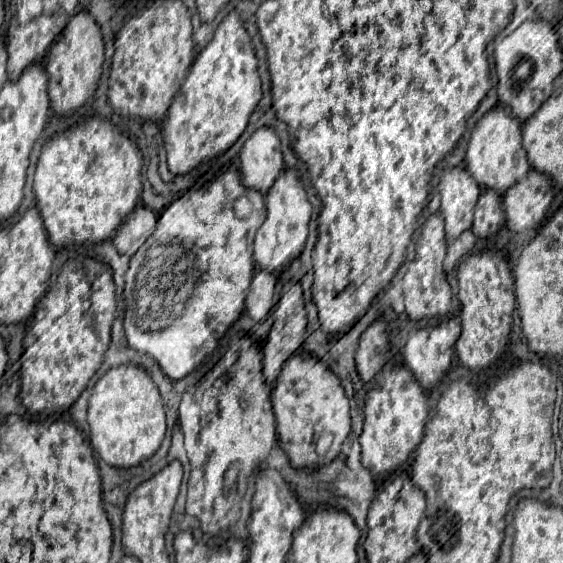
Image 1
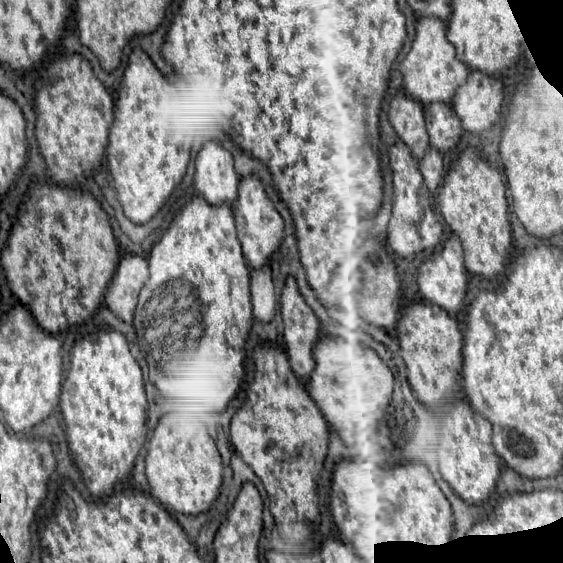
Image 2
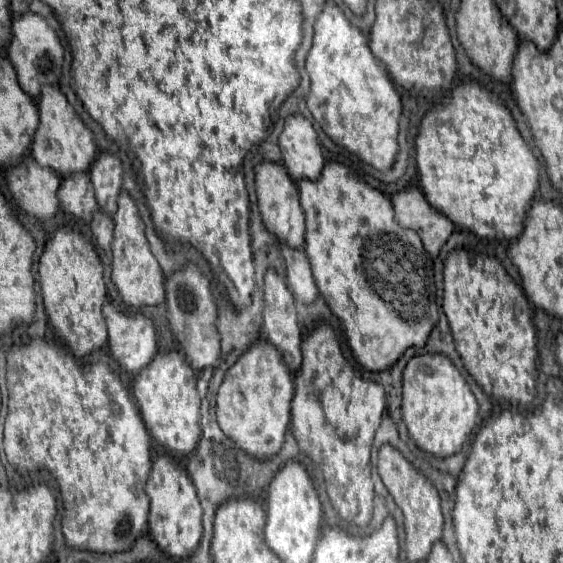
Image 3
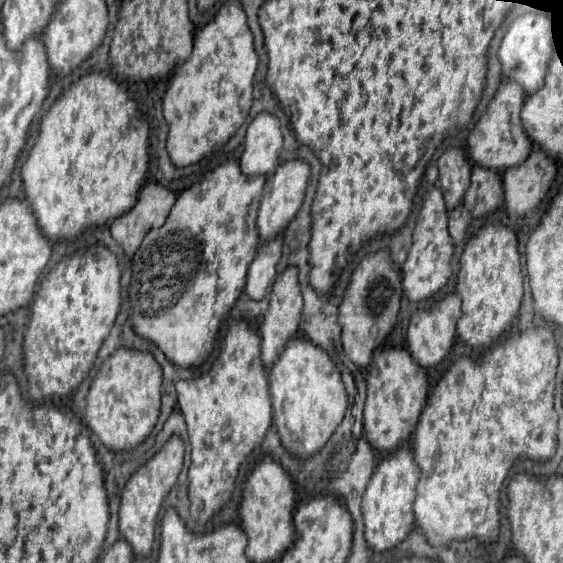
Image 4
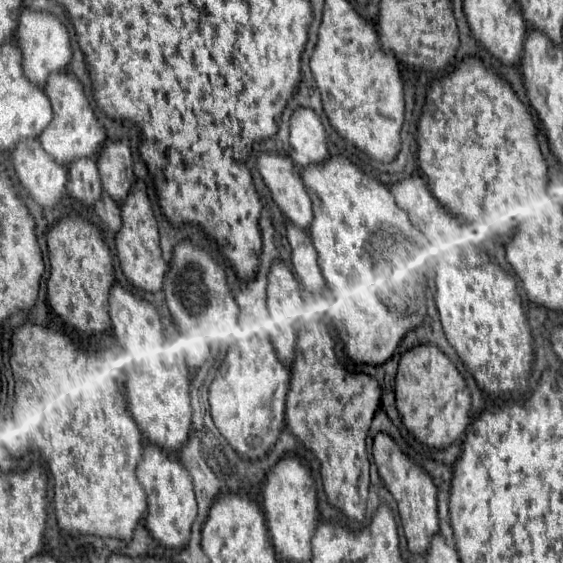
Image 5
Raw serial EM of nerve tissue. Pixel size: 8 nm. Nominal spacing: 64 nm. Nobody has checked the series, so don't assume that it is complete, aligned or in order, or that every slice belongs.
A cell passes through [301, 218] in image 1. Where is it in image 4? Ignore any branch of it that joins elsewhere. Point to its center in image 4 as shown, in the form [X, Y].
[284, 193]

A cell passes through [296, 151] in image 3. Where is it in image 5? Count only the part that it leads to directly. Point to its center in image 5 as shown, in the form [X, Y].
[307, 140]

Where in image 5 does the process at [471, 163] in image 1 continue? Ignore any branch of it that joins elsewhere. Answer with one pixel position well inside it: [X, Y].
[73, 133]

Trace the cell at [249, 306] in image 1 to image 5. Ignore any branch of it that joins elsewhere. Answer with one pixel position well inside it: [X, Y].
[304, 258]

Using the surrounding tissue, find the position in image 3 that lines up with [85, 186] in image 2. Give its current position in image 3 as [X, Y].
[427, 115]

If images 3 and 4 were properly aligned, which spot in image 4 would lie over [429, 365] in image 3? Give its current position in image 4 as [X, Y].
[133, 365]

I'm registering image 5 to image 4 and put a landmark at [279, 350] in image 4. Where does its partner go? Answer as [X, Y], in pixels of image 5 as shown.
[276, 352]

